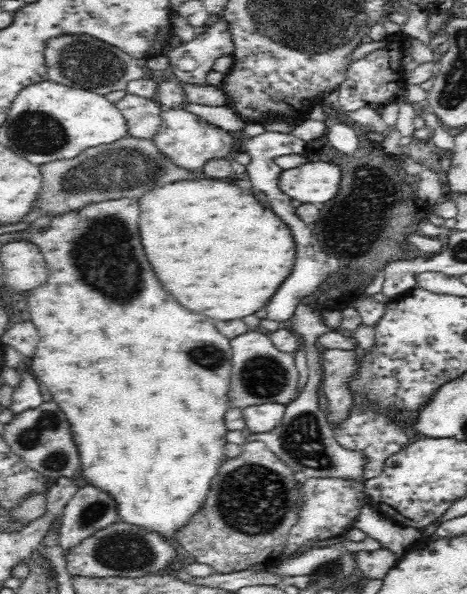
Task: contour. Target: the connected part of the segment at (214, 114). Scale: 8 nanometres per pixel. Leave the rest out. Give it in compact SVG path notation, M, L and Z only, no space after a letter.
M190 104L181 107L182 110L189 111L198 116L204 122L210 124L214 129L226 131L235 135L242 130L244 121L238 118L238 114L228 106L209 106L200 104Z

